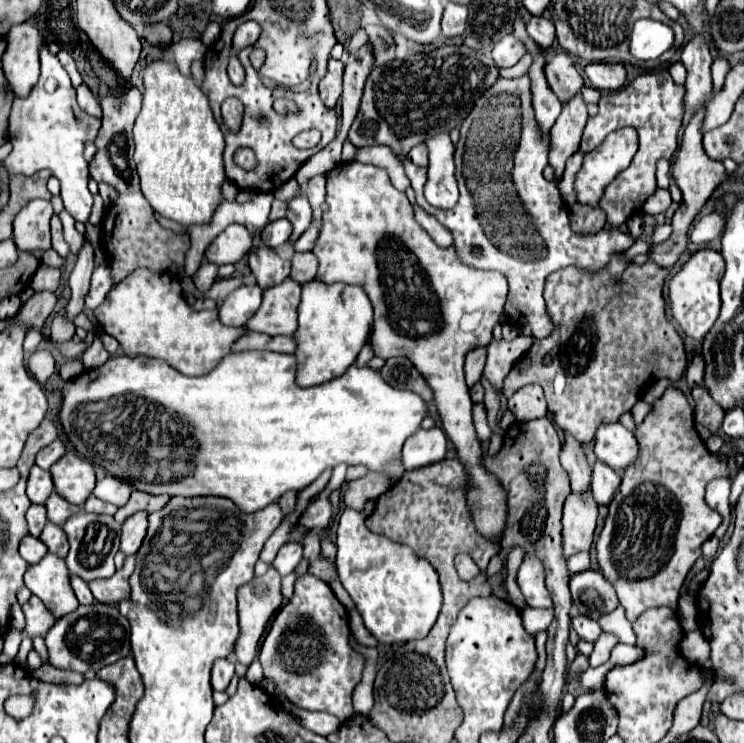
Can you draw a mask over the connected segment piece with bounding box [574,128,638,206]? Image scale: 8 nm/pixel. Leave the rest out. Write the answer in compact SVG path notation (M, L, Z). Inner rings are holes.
M620 128L620 130L614 130L612 134L608 134L598 148L594 148L592 152L588 152L584 156L582 168L576 172L574 190L578 194L578 202L582 206L598 206L606 186L616 178L618 172L622 172L632 162L636 150L638 150L638 136L636 136L634 128Z

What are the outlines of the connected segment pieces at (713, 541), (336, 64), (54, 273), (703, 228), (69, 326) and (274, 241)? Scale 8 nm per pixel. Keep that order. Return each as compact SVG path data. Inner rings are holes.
M716 536L708 538L708 540L702 544L702 558L704 558L704 562L706 562L704 570L710 570L714 558L716 558L716 554L718 554L718 546L720 546L720 540L718 540Z
M330 58L328 72L320 82L320 96L328 108L334 108L338 104L338 98L342 96L342 74L344 74L344 64L340 60Z
M42 264L36 270L36 274L30 282L30 288L36 292L38 290L58 290L58 284L60 284L60 270L54 270L54 268Z
M710 212L694 222L694 226L690 230L690 240L700 246L708 244L714 238L720 238L724 234L724 228L726 228L726 218L716 212Z
M65 308L58 312L51 324L51 338L56 343L70 340L75 334L76 326L65 317Z
M282 218L282 220L274 220L270 224L266 224L260 232L260 240L270 246L270 248L276 248L276 246L282 246L290 240L290 234L292 234L292 224L290 220Z

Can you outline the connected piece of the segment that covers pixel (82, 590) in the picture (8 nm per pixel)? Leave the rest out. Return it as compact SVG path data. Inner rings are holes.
M70 576L70 584L72 584L72 590L74 590L74 594L76 594L76 598L78 598L80 604L92 604L92 602L94 602L92 592L90 592L88 584L86 584L82 578Z

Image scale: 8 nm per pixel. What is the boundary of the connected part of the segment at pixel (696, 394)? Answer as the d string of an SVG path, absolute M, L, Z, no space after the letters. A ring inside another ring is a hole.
M702 386L692 388L692 398L696 404L696 408L694 408L696 424L702 424L712 434L716 434L722 424L722 410L710 402L710 394L706 394L706 390L702 390Z

